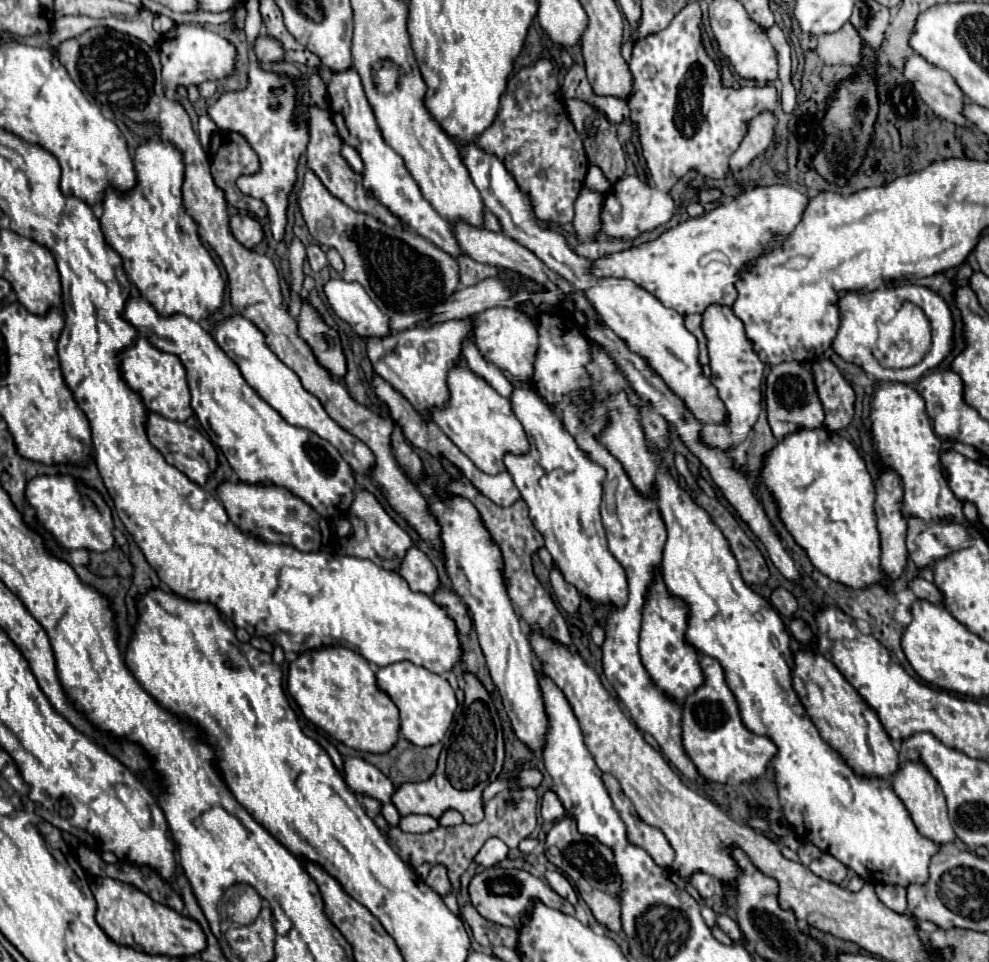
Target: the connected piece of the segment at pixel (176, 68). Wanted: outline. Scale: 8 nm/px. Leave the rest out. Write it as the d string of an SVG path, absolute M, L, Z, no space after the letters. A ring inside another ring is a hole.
M183 23L173 27L161 37L157 53L163 65L163 87L171 91L175 91L179 85L189 87L203 81L221 81L235 71L237 61L237 49L231 41L197 23Z

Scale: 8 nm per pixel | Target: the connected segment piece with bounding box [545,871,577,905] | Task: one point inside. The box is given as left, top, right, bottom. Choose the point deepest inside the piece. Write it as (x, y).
(560, 883)

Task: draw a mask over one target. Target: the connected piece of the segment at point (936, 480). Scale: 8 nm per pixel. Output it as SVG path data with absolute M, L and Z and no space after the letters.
M903 383L879 385L873 395L871 421L879 463L883 467L891 467L903 479L905 513L933 521L941 517L955 517L959 523L965 523L961 501L957 501L941 473L941 439L933 433L925 413L925 401L919 397L919 393Z

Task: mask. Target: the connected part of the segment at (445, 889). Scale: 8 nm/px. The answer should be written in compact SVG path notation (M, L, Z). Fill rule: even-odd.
M435 865L435 867L431 869L431 873L429 873L429 877L425 879L425 883L427 883L435 893L439 893L439 895L451 893L451 883L449 883L449 879L447 879L447 871L445 871L443 865Z

